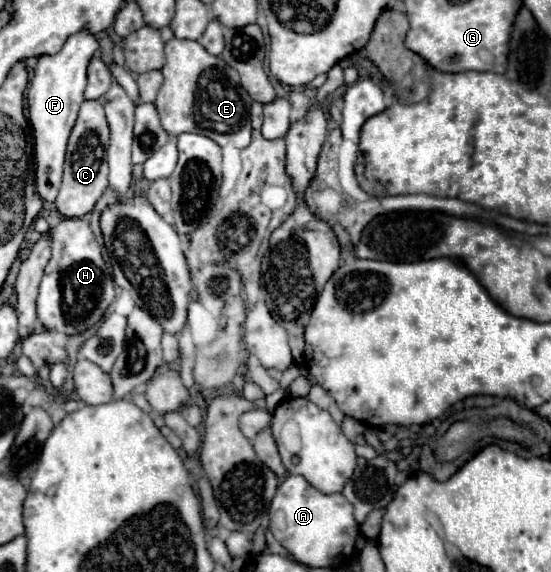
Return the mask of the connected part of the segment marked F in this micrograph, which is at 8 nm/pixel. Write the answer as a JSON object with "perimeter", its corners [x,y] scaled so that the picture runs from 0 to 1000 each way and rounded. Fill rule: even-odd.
{"perimeter":[[[145,54],[131,61],[102,96],[73,100],[62,121],[62,135],[51,156],[51,208],[62,229],[65,337],[76,344],[76,351],[98,351],[105,341],[127,226],[134,222],[142,191],[152,177],[149,163],[156,152],[156,117],[174,86],[174,65],[160,54]]]}

